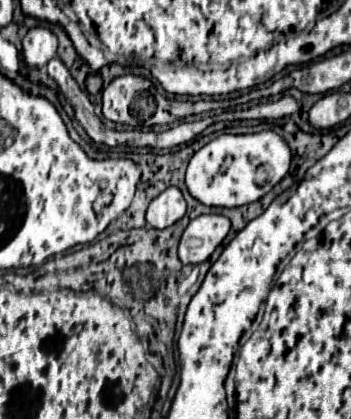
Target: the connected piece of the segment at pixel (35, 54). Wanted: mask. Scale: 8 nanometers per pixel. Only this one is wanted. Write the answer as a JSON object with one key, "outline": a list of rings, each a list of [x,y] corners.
{"outline":[[[35,26],[23,38],[23,60],[31,68],[41,68],[57,54],[57,36],[45,28]]]}

